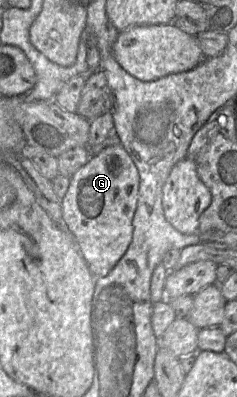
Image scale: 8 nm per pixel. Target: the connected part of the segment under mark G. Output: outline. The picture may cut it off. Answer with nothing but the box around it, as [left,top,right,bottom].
[61,144,139,279]

